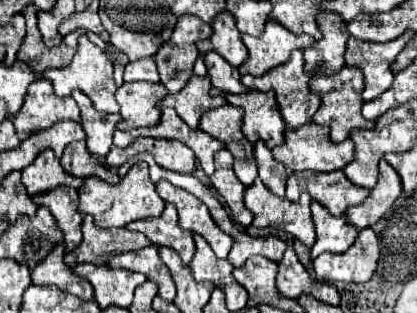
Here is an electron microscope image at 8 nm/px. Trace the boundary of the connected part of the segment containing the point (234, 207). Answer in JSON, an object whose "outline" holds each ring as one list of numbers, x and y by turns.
{"outline":[[222,150,214,156,216,172,210,176,212,186,224,196,226,204,232,210,232,216,238,224,250,226,254,220,254,214,244,206,244,190,246,186,236,178,232,170,232,154,228,150]]}

